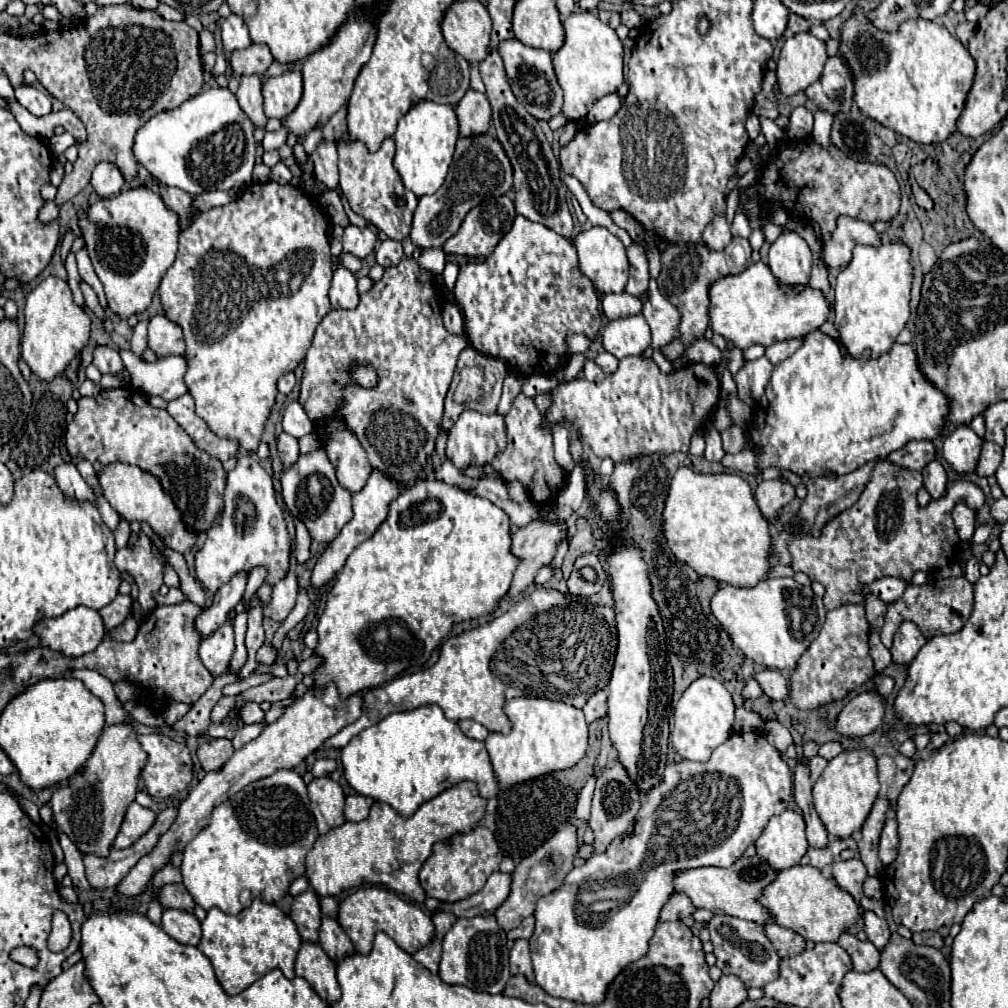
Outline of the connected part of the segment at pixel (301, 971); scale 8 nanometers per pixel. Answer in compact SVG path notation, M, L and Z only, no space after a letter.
M303 942L295 960L295 974L305 978L311 988L331 1006L339 1000L339 984L335 978L335 962L319 944Z

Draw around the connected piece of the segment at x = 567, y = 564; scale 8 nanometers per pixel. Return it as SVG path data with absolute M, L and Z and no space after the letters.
M579 518L579 520L577 520L577 532L575 532L575 536L569 540L569 552L567 552L567 556L565 556L565 560L563 560L563 566L561 566L565 580L567 580L569 574L571 574L573 562L575 562L579 556L583 556L583 554L593 552L593 548L595 548L595 546L593 546L593 536L591 536L591 526L589 526L589 522L585 518Z

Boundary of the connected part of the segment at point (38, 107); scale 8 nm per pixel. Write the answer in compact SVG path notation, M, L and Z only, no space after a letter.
M21 86L15 90L17 102L25 106L35 116L47 116L51 112L51 100L45 92L39 92L33 86Z

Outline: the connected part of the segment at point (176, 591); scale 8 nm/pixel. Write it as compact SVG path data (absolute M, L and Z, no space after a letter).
M170 588L166 596L162 596L159 593L154 595L155 601L158 603L158 606L161 605L174 605L180 603L180 589L179 588Z

